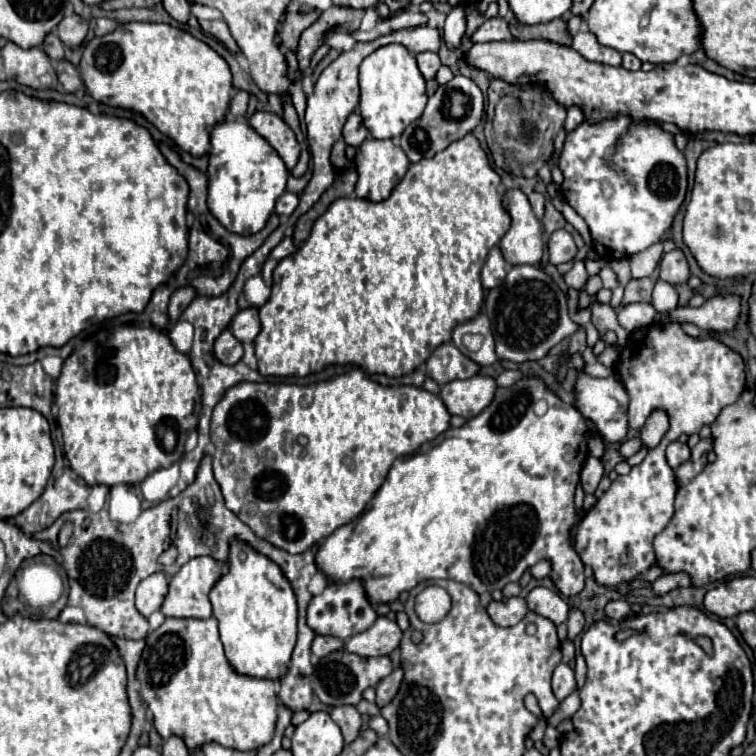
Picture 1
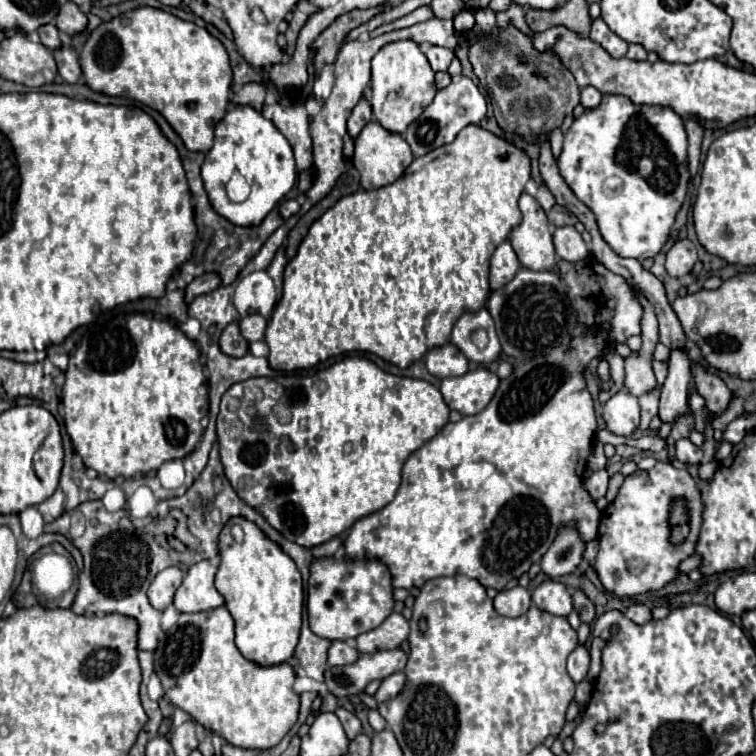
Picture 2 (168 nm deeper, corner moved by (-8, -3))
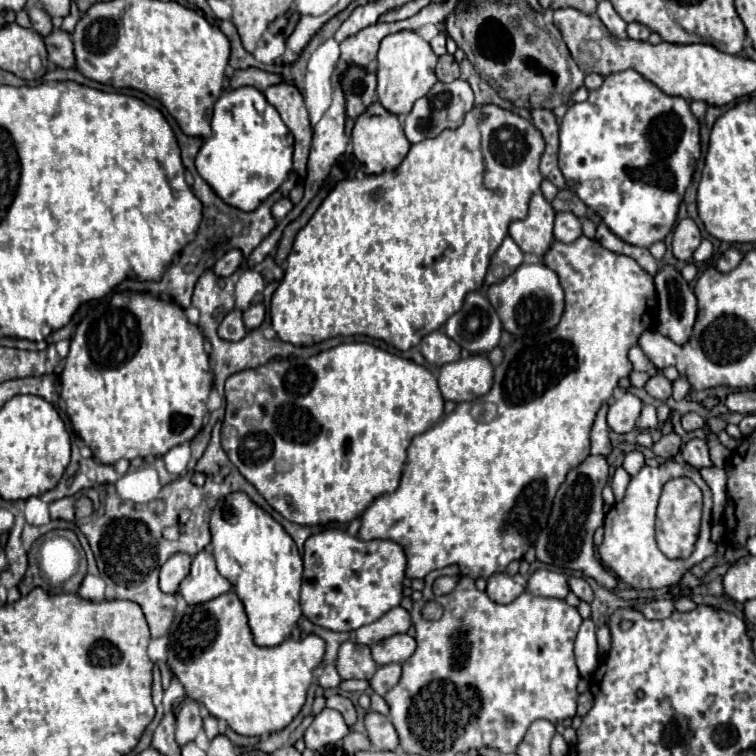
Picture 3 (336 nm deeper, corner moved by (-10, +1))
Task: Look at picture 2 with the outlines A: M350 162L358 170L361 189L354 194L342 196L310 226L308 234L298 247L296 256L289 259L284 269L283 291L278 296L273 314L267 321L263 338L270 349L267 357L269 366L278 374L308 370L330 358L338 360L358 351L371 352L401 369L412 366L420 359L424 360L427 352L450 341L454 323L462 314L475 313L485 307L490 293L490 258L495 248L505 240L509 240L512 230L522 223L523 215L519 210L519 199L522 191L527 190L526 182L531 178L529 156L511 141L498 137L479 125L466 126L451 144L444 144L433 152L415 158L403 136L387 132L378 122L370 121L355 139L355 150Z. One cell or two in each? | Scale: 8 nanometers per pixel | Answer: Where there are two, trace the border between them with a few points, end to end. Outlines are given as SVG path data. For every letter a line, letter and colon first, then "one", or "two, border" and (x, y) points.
A: two, border (415, 158), (391, 183), (376, 189), (361, 189)

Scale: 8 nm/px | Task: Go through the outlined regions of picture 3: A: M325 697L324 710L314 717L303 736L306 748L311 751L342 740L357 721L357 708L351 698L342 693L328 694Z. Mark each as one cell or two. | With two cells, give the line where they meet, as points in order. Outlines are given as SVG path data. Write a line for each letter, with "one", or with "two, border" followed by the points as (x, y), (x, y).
A: two, border (325, 708), (335, 709), (350, 727)

